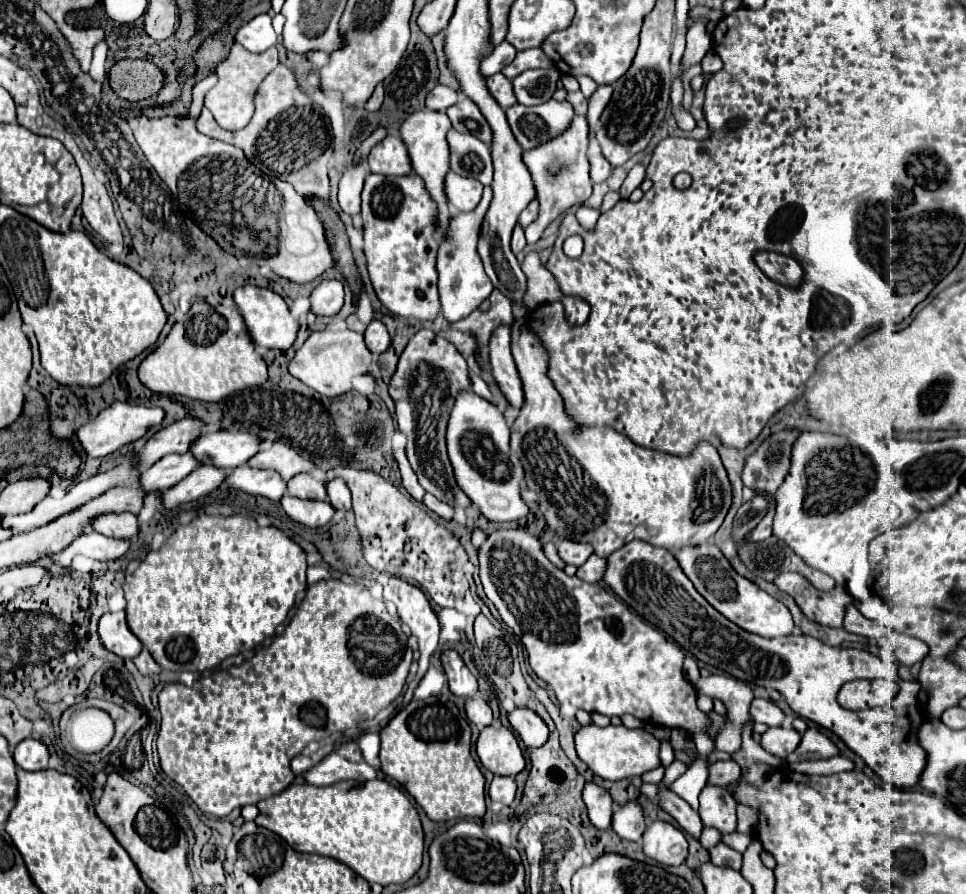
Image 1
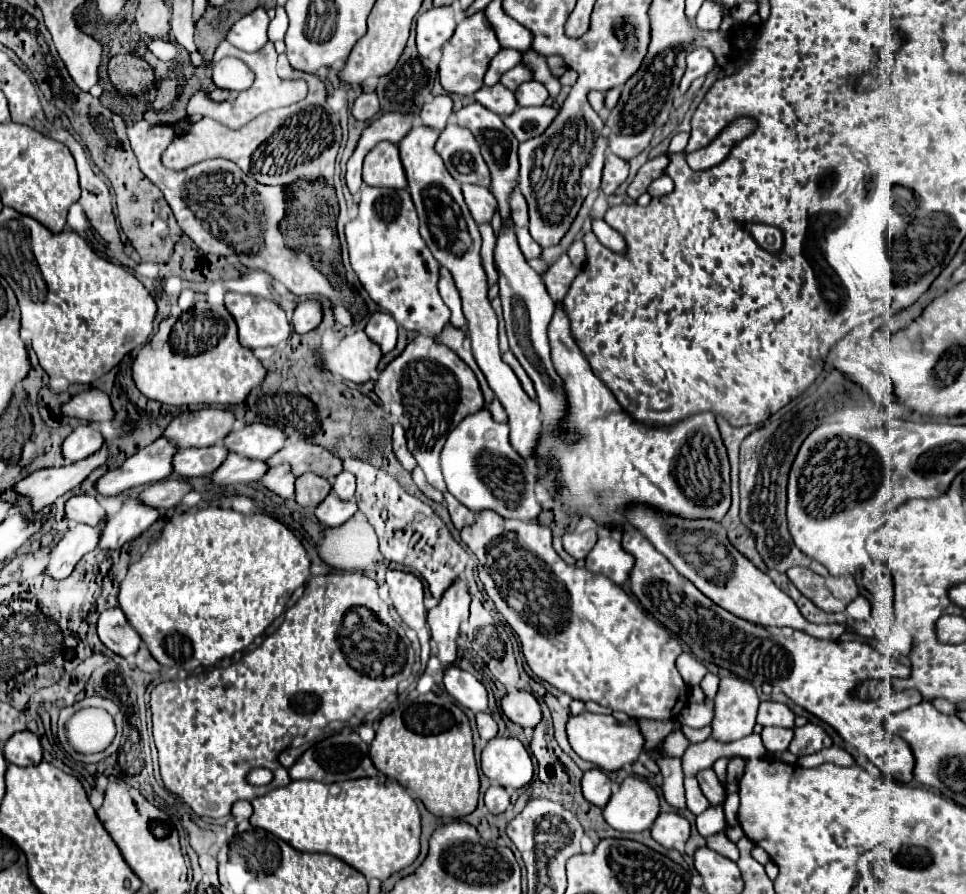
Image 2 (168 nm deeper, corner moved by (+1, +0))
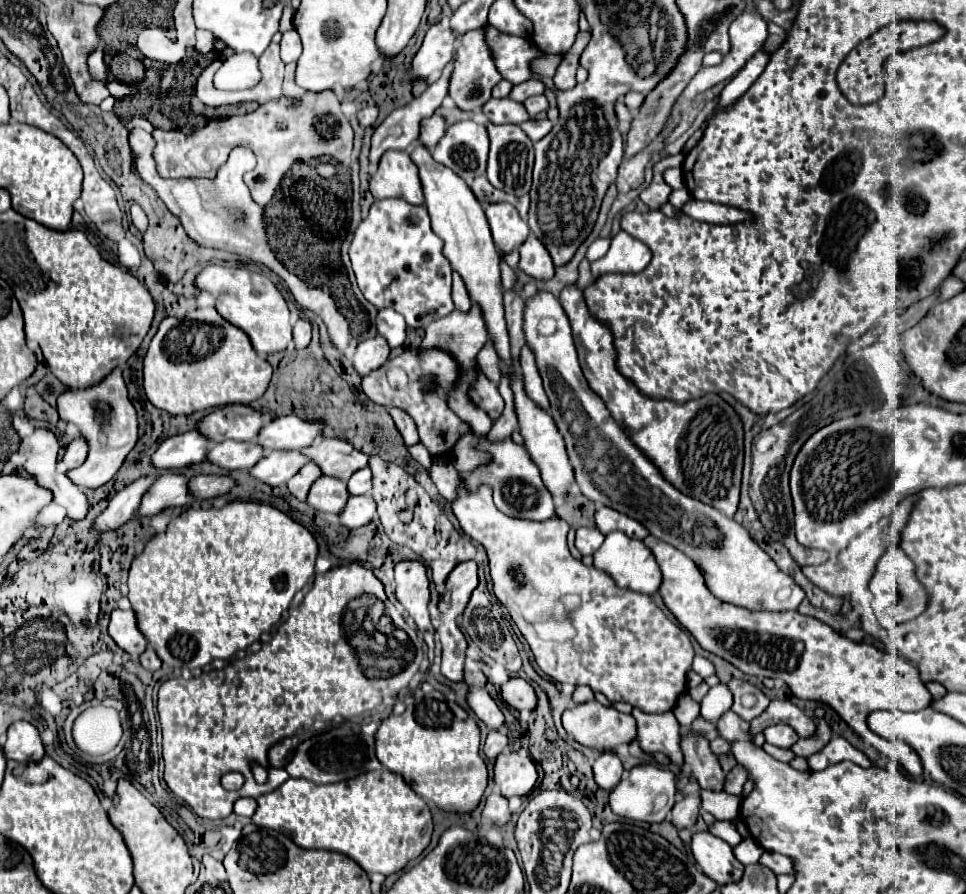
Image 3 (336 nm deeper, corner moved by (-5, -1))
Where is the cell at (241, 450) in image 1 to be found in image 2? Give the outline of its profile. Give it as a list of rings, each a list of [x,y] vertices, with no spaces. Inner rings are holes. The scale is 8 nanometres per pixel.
[[[263,423],[247,425],[239,431],[231,431],[223,439],[223,447],[229,453],[237,453],[245,459],[265,461],[269,455],[277,453],[285,443],[285,435],[277,427],[269,427]]]

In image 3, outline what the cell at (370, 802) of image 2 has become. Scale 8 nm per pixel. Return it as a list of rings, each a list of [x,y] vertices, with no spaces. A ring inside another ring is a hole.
[[[387,768],[371,770],[367,774],[359,774],[357,778],[335,784],[315,784],[305,778],[289,778],[277,790],[257,798],[257,812],[253,814],[253,822],[289,836],[301,848],[343,852],[353,858],[367,874],[379,872],[383,876],[399,872],[407,866],[407,862],[415,860],[429,846],[433,834],[433,818],[425,800],[417,796],[399,774]]]

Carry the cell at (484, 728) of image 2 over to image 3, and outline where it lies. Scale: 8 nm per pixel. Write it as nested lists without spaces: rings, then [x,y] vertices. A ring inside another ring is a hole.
[[[491,730],[489,736],[487,736],[487,740],[485,740],[483,752],[485,752],[485,756],[487,756],[491,762],[495,762],[495,758],[507,748],[507,744],[509,744],[509,740],[507,740],[505,732],[501,732],[501,730]]]

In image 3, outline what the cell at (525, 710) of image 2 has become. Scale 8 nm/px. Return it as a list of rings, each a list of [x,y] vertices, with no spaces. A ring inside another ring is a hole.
[[[509,678],[501,686],[501,696],[515,710],[523,710],[523,708],[533,710],[537,706],[537,696],[533,686],[523,678]]]

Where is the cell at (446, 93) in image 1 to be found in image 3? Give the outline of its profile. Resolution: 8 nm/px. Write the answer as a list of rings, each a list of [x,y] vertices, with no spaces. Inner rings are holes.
[[[433,114],[431,118],[425,118],[421,122],[421,134],[419,134],[419,142],[425,146],[425,148],[433,148],[445,134],[447,130],[447,124],[443,120],[441,114]]]

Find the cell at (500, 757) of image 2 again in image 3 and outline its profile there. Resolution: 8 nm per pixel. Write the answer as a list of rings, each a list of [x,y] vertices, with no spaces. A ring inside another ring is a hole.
[[[503,752],[495,762],[495,784],[505,798],[525,796],[537,782],[537,768],[527,752]]]

